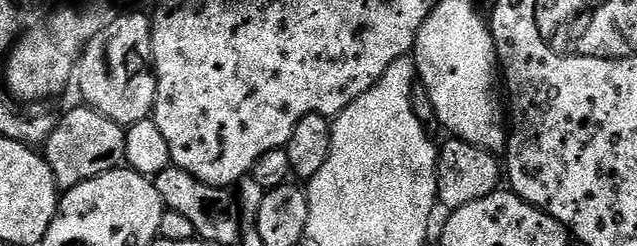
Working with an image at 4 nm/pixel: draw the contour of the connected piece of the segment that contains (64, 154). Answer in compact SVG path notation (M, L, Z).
M84 103L78 106L78 109L60 114L55 131L51 131L43 146L44 159L61 191L79 187L79 183L87 183L87 179L95 179L95 175L103 175L125 165L126 126L107 119L107 115L90 109Z

